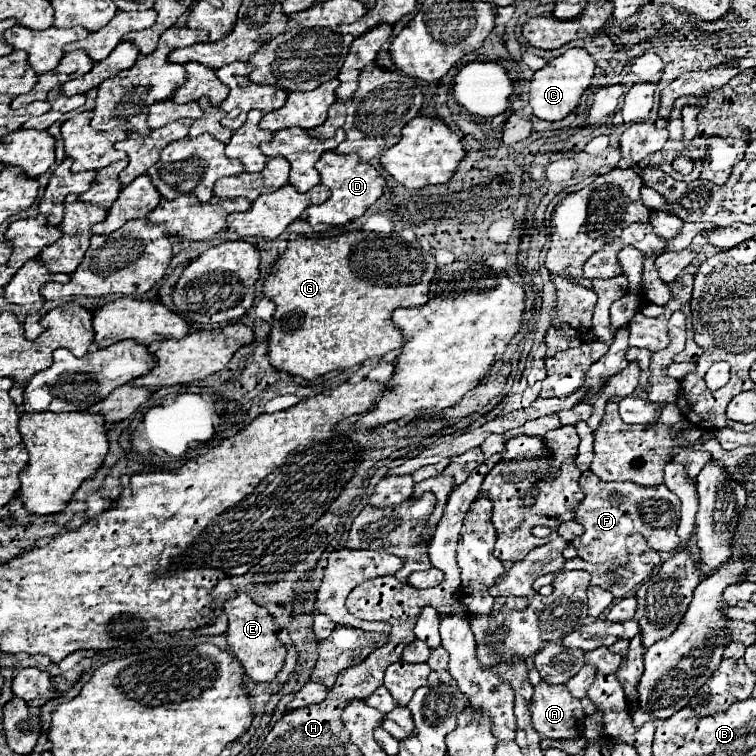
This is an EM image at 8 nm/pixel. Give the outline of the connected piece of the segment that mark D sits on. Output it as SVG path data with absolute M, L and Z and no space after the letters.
M325 152L319 158L319 174L321 184L325 184L331 190L331 198L323 204L315 204L307 208L307 220L313 226L315 232L325 232L327 226L341 226L347 222L353 222L363 216L363 212L383 196L385 190L385 178L379 170L375 170L371 164L361 162L359 156L341 156L335 152Z

